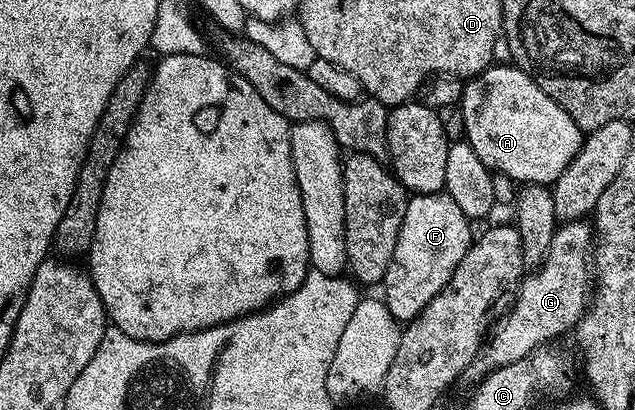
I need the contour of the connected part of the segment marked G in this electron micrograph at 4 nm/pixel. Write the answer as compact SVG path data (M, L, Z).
M572 219L556 226L553 241L549 245L549 253L537 271L530 272L520 282L519 291L515 294L515 301L505 318L494 328L489 342L482 348L481 354L472 361L469 375L479 381L488 371L495 371L498 367L513 365L513 361L521 361L544 345L550 344L558 335L574 332L589 306L593 294L593 271L589 266L589 252L593 247L593 227L590 222Z

